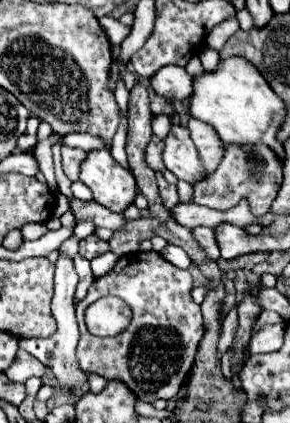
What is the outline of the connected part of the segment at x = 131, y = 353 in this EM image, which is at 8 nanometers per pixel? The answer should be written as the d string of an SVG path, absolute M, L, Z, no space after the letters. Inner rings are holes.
M155 251L123 255L113 271L99 277L87 297L77 303L77 323L81 339L77 345L79 367L83 371L99 373L105 379L123 379L127 387L141 401L173 399L177 397L187 373L193 365L199 339L203 335L201 305L191 299L193 277L188 270L173 267L165 257ZM115 295L123 299L131 309L131 321L115 337L95 337L85 325L85 309L99 297Z

